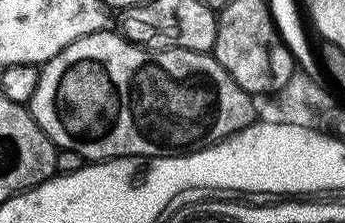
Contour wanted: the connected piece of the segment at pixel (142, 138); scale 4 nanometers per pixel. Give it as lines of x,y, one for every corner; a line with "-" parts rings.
111,29
95,31
86,37
78,37
66,49
62,49
53,59
43,64
38,81
38,89
34,89
34,97
30,104
30,110
36,123
44,132
50,136
57,148
65,147
80,151
85,161
99,161
102,159
121,159
127,155
138,155
141,157
155,157
158,155
174,155
195,151
201,147
210,147
221,139
244,131
250,124
257,122
257,100
248,94
226,69
216,60
215,54
206,51
187,51
181,47
166,47
163,49
149,49
141,47
138,43
132,43
125,39
123,34

